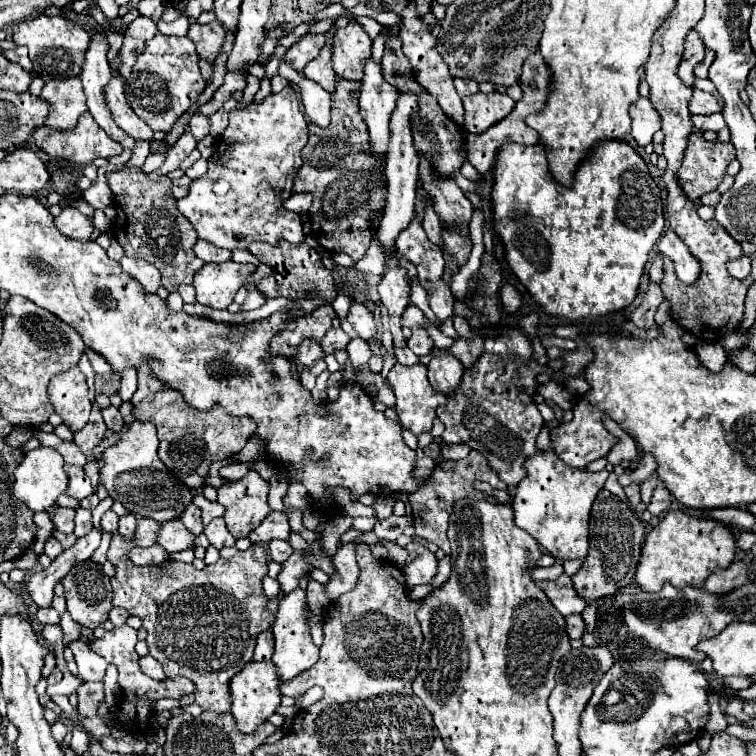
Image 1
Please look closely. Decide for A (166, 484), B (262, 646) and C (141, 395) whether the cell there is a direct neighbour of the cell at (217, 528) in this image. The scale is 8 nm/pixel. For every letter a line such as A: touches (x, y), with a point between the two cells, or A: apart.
A: apart
B: apart
C: apart

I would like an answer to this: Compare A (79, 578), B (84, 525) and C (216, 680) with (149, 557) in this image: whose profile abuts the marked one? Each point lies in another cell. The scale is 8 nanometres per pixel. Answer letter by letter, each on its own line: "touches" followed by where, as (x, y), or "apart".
A: apart
B: apart
C: touches (143, 564)

